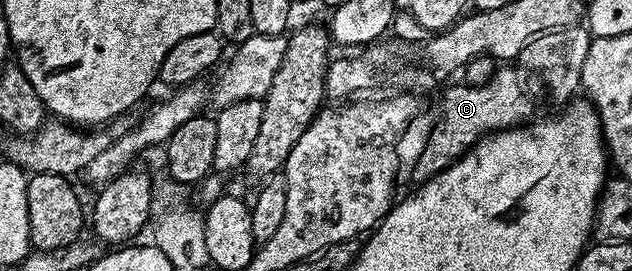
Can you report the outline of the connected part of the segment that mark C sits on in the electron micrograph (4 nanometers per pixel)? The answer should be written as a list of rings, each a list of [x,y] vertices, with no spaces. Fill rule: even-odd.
[[[513,67],[494,68],[491,79],[482,85],[460,83],[453,85],[441,97],[441,122],[437,130],[429,137],[421,158],[417,161],[417,169],[426,178],[442,173],[448,165],[452,165],[468,149],[482,137],[497,133],[500,129],[511,129],[532,118],[533,105],[527,94],[521,90],[521,81]]]

